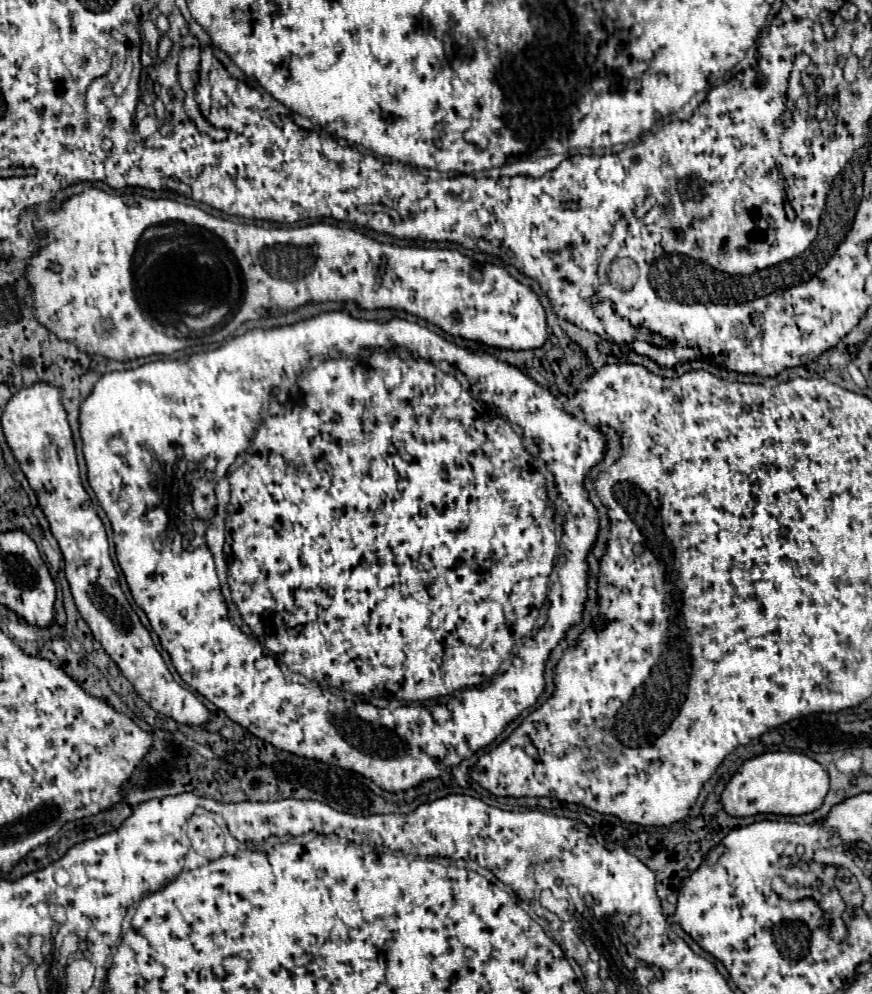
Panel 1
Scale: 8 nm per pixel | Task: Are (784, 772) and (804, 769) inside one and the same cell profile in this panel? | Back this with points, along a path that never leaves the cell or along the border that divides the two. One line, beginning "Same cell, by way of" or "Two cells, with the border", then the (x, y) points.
Same cell, by way of (793, 764)

